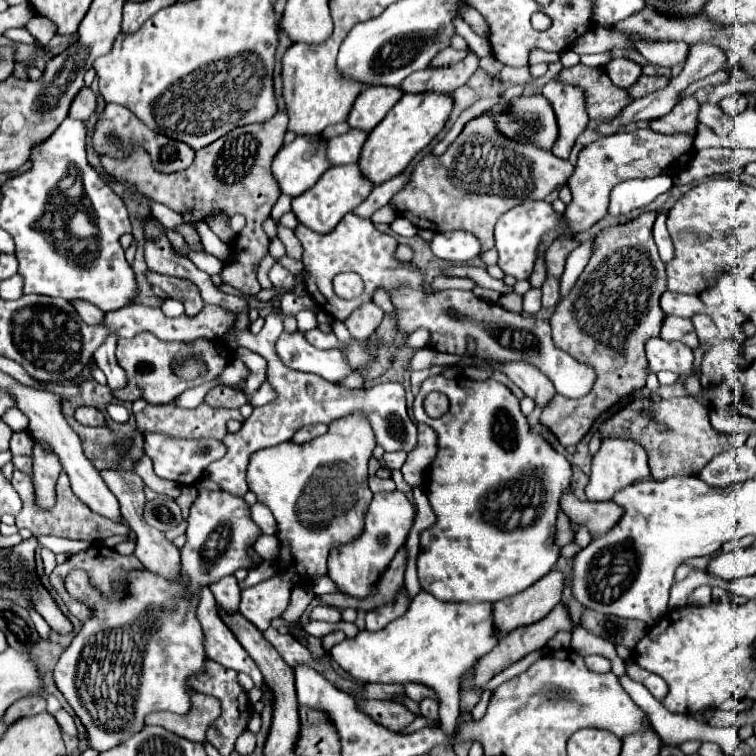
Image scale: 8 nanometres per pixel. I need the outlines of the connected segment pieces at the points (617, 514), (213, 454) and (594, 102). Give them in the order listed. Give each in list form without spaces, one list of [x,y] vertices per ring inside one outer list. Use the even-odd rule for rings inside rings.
[[[571,490],[565,492],[561,510],[575,526],[587,526],[591,536],[605,534],[605,530],[611,530],[617,518],[621,518],[623,514],[615,502],[581,502],[573,496]]]
[[[145,434],[143,438],[145,438],[145,454],[153,460],[155,474],[165,480],[173,480],[179,486],[191,486],[199,482],[203,478],[205,468],[227,454],[225,444],[217,440],[177,440],[163,434]]]
[[[577,64],[571,68],[563,68],[555,80],[577,86],[585,92],[585,108],[591,120],[613,120],[631,102],[627,90],[613,86],[605,68],[601,66],[589,68]]]

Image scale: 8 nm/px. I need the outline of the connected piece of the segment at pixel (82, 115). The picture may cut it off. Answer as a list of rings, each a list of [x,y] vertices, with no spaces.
[[[81,88],[79,94],[73,98],[71,108],[69,108],[69,118],[73,120],[85,120],[93,114],[95,110],[95,94],[91,88]]]

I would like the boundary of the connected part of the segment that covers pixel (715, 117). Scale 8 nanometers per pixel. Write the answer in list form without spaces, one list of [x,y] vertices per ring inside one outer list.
[[[703,104],[699,110],[699,122],[707,124],[717,136],[729,136],[733,126],[735,126],[735,118],[725,114],[719,106],[711,106],[711,104]]]

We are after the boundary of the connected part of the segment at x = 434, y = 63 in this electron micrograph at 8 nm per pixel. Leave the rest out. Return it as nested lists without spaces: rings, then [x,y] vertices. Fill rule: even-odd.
[[[443,48],[429,64],[429,68],[445,68],[445,66],[453,66],[457,62],[463,60],[463,52],[461,50],[453,50],[453,48]]]

